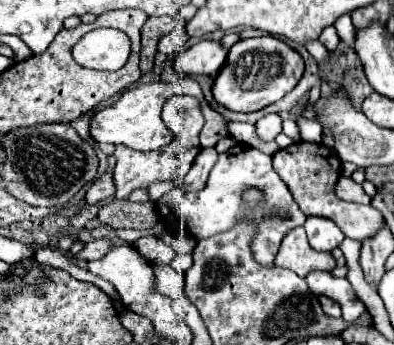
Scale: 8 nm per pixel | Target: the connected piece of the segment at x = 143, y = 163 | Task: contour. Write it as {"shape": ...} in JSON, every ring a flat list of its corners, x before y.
{"shape":[[189,95,173,97,173,111,177,111,177,108,180,108,184,112,185,119,183,127,185,127,183,133,179,133,169,145,165,145,165,147,161,147,157,151,147,151,147,153,129,149,125,145,117,145,115,147,115,159,117,159,117,163,113,167,113,179,115,179,115,187,117,187,117,193,115,193,115,199,117,201,127,201,133,189,147,187,147,185,151,185,157,179,185,177,187,171,191,169,193,159,201,151,199,131,203,129,205,119,203,119,201,105,199,105,199,101,195,97,189,97]]}

